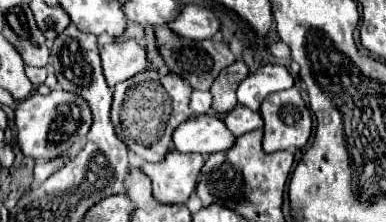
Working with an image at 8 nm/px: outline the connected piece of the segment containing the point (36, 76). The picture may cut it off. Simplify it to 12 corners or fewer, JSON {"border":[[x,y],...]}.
{"border":[[25,66],[34,87],[43,84],[47,67]]}

